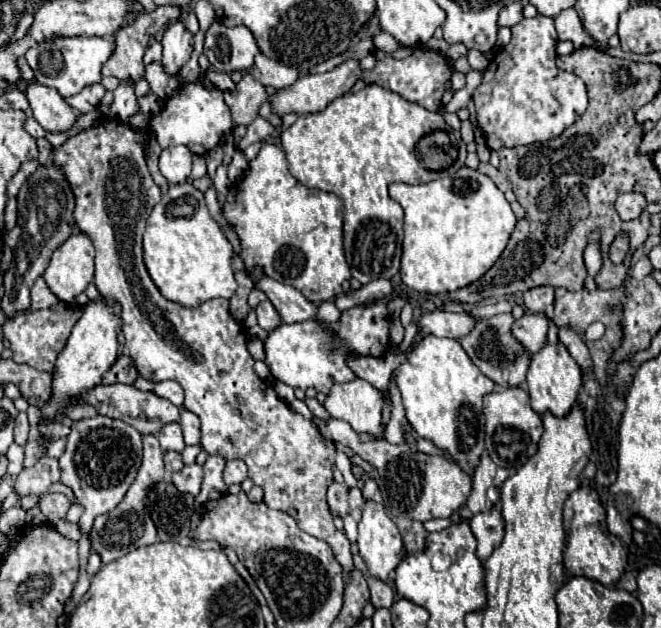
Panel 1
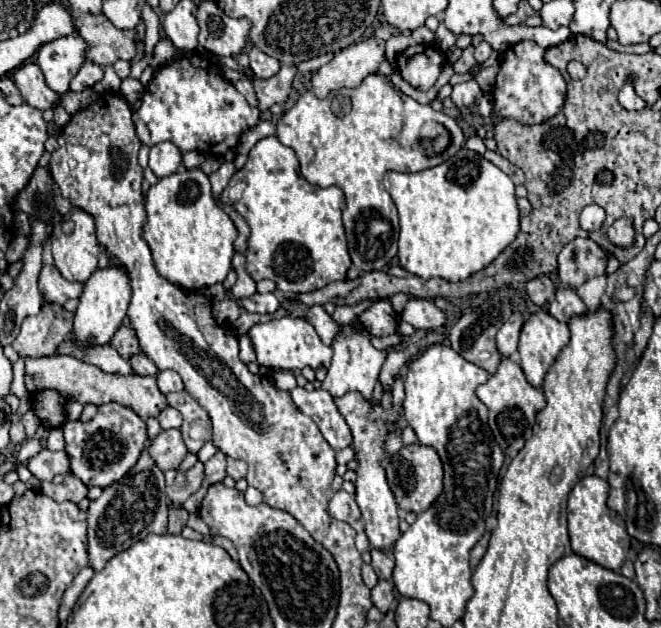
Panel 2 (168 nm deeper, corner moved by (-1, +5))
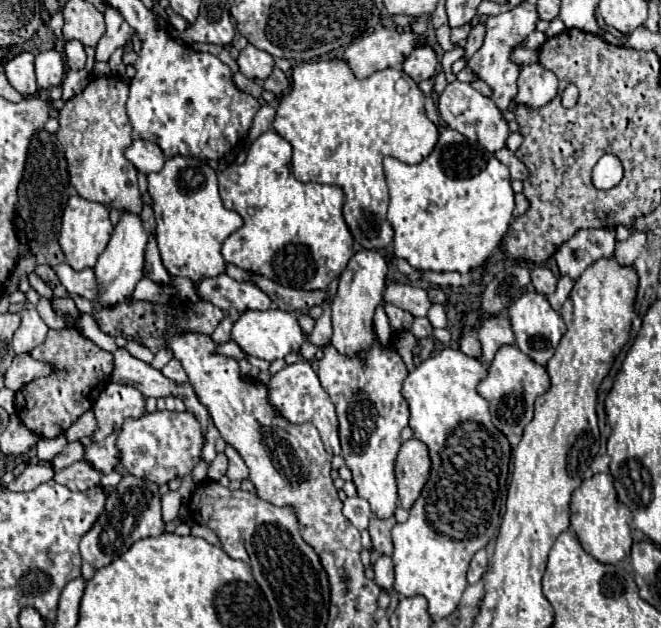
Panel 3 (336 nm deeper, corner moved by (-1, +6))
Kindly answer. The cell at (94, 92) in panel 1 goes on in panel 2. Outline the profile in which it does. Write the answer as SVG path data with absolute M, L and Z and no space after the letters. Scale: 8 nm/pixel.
M89 60L83 64L83 68L77 72L77 76L71 80L73 92L83 92L85 88L93 88L97 82L103 80L103 68L97 64L91 64Z

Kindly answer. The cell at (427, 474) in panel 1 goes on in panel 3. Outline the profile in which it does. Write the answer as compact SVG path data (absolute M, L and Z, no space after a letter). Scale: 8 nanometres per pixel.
M415 437L405 441L395 461L399 501L403 509L409 509L411 503L415 503L415 499L419 497L423 483L427 483L429 469L431 469L431 461L427 455L427 445Z

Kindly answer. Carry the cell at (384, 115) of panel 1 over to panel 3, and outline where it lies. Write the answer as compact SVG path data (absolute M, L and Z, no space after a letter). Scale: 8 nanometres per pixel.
M343 59L295 65L291 73L291 89L279 99L273 127L293 147L291 167L299 181L339 185L343 189L343 217L355 241L367 249L381 249L393 241L393 229L387 221L389 192L381 165L383 157L391 155L405 163L421 163L439 137L437 125L425 113L425 93L405 71L383 69L371 77L357 79Z

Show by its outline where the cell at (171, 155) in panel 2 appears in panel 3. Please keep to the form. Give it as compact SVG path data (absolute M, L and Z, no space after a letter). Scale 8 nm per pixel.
M137 139L133 141L127 149L125 149L125 157L137 167L139 173L153 173L153 171L161 171L165 157L161 153L159 147L155 147L155 143L147 143L145 139Z

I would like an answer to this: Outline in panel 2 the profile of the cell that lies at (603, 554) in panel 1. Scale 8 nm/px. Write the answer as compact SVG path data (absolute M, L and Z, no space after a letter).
M583 476L569 494L569 536L571 550L603 568L619 570L625 562L625 554L631 546L623 518L607 508L609 484L599 476Z

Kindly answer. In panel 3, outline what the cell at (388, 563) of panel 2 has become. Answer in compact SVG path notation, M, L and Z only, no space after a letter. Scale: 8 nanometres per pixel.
M371 517L369 533L371 533L371 539L373 539L373 551L375 551L375 553L385 553L385 555L391 555L391 553L393 553L389 523L387 523L385 519Z

